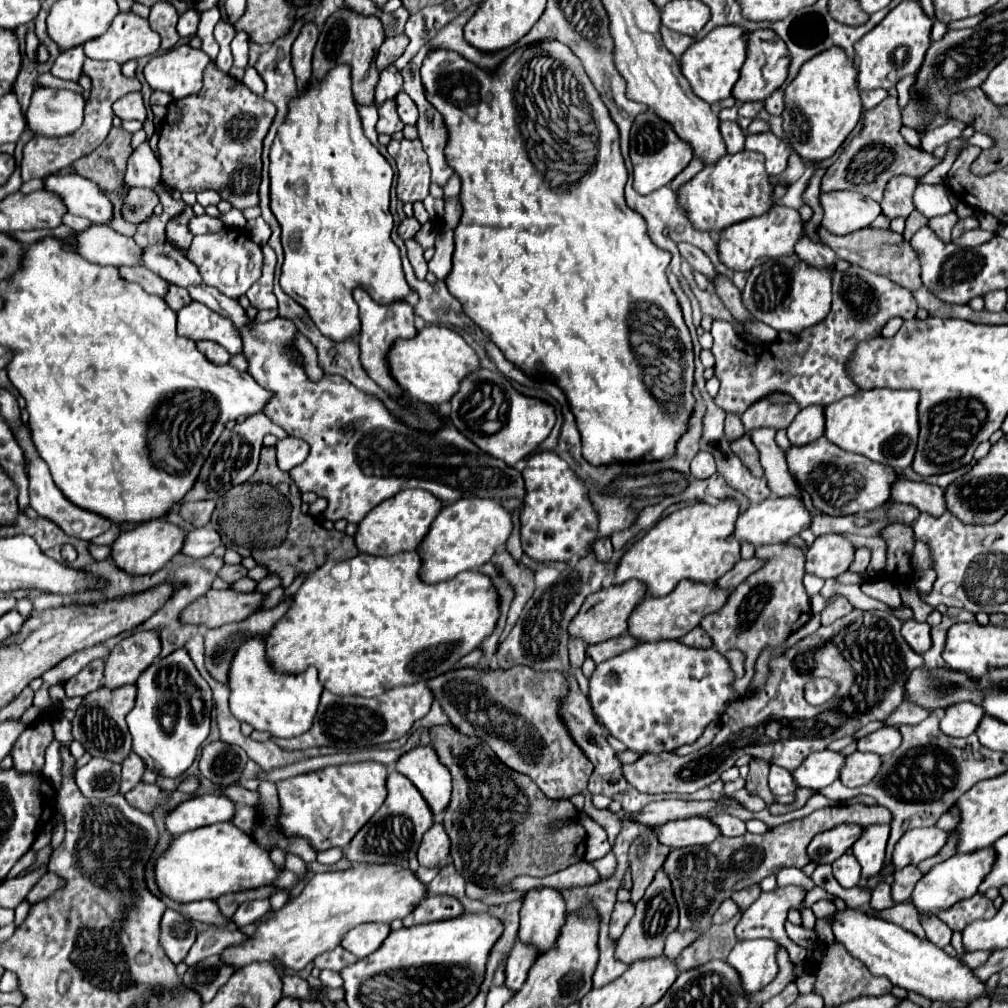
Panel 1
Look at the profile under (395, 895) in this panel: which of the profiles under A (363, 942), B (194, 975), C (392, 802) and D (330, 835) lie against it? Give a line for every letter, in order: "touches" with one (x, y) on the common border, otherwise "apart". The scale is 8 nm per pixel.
A: touches (360, 924)
B: touches (227, 963)
C: touches (378, 863)
D: apart

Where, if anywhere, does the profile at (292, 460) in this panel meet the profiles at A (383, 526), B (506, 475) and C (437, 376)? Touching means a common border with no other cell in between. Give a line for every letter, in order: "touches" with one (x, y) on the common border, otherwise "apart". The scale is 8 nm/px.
A: apart
B: touches (306, 456)
C: apart

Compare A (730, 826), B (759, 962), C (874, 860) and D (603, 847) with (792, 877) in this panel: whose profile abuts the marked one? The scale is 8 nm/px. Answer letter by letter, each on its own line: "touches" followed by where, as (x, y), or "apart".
A: apart
B: apart
C: apart
D: apart

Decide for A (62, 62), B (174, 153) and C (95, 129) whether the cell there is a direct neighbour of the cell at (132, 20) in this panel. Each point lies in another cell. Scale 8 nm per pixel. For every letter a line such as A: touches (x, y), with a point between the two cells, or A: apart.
A: touches (83, 51)
B: apart
C: touches (104, 60)

